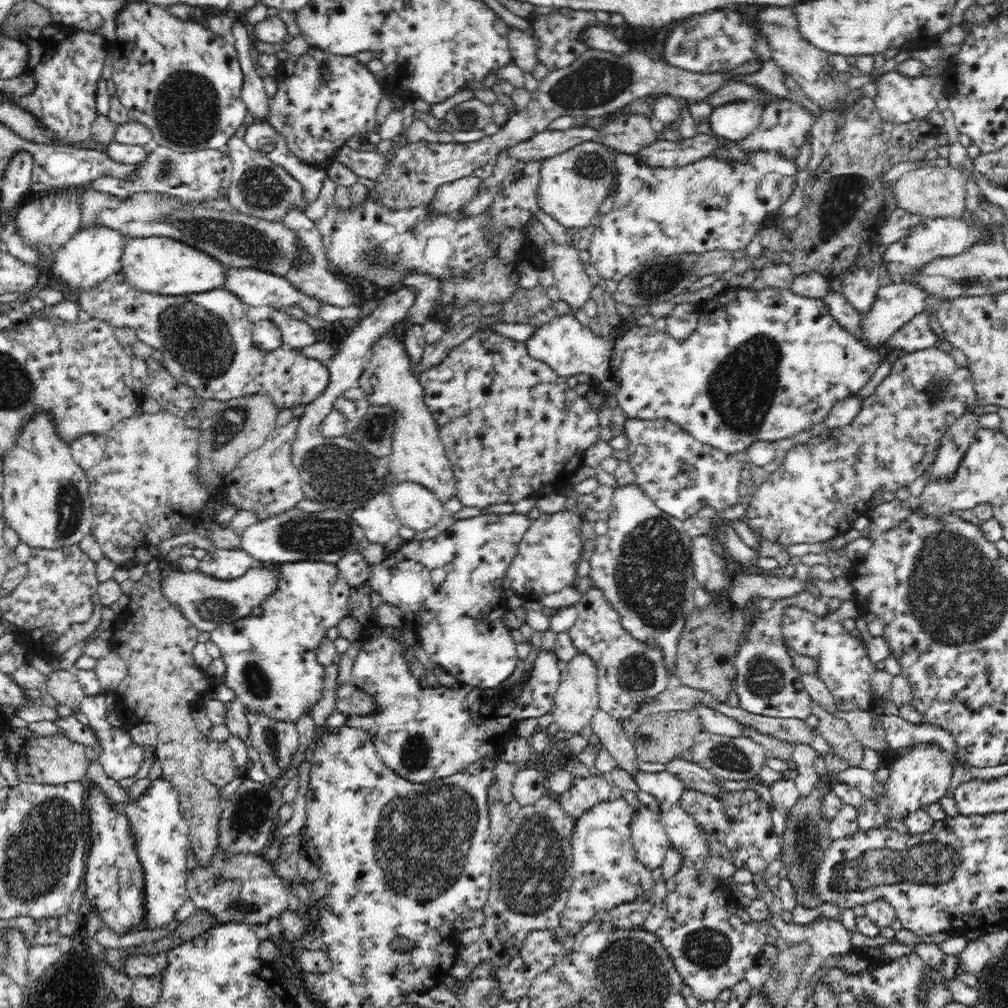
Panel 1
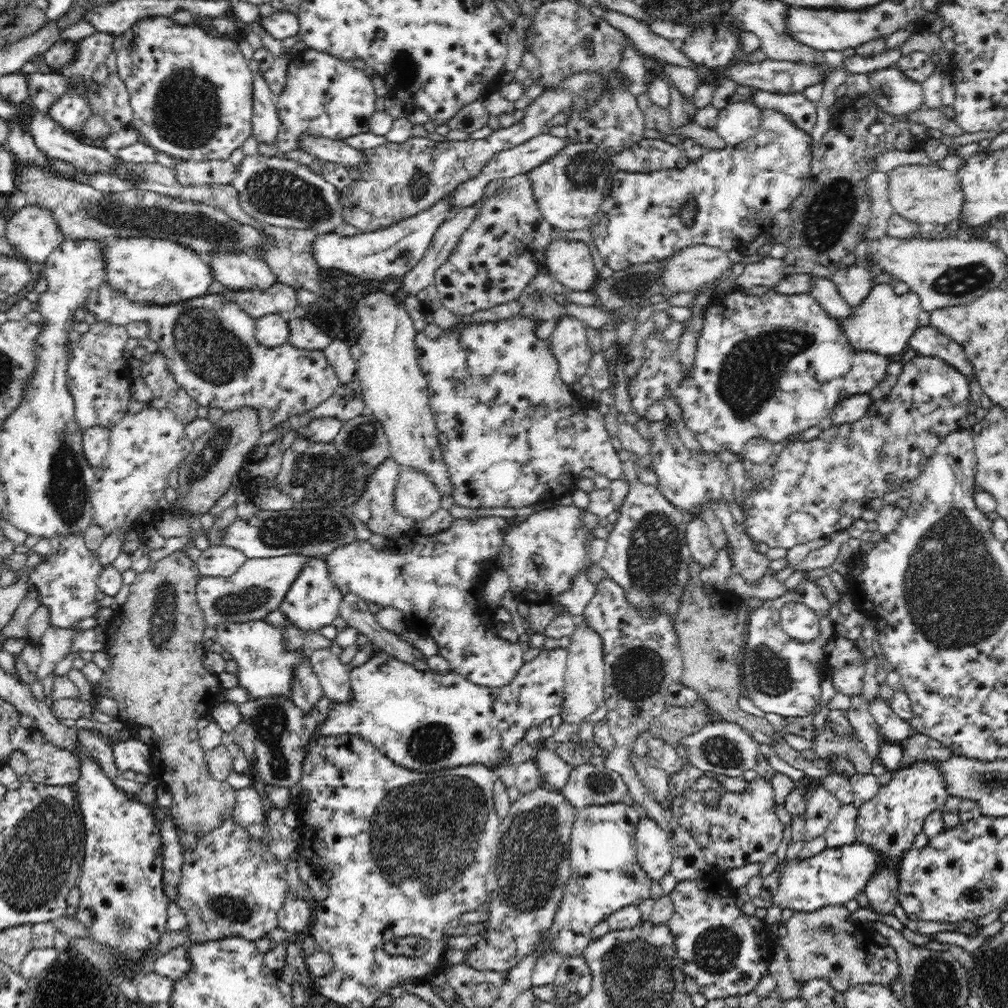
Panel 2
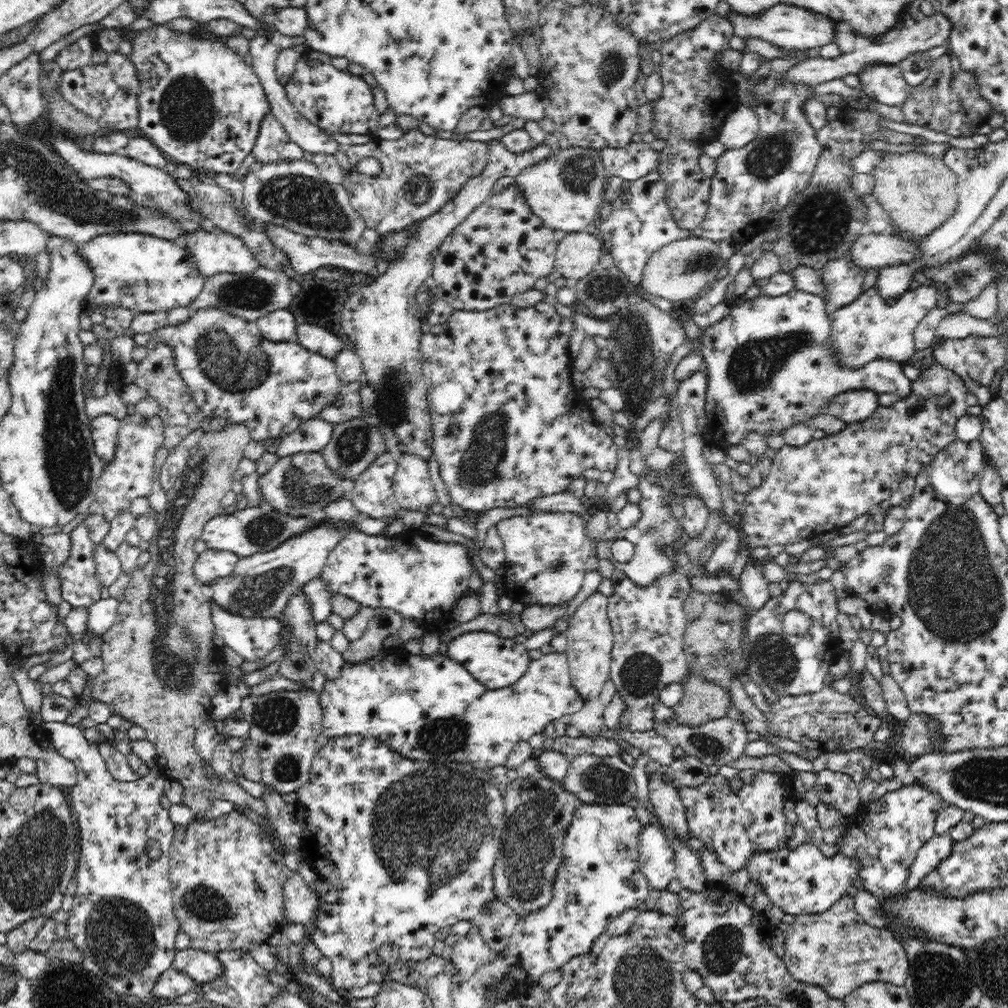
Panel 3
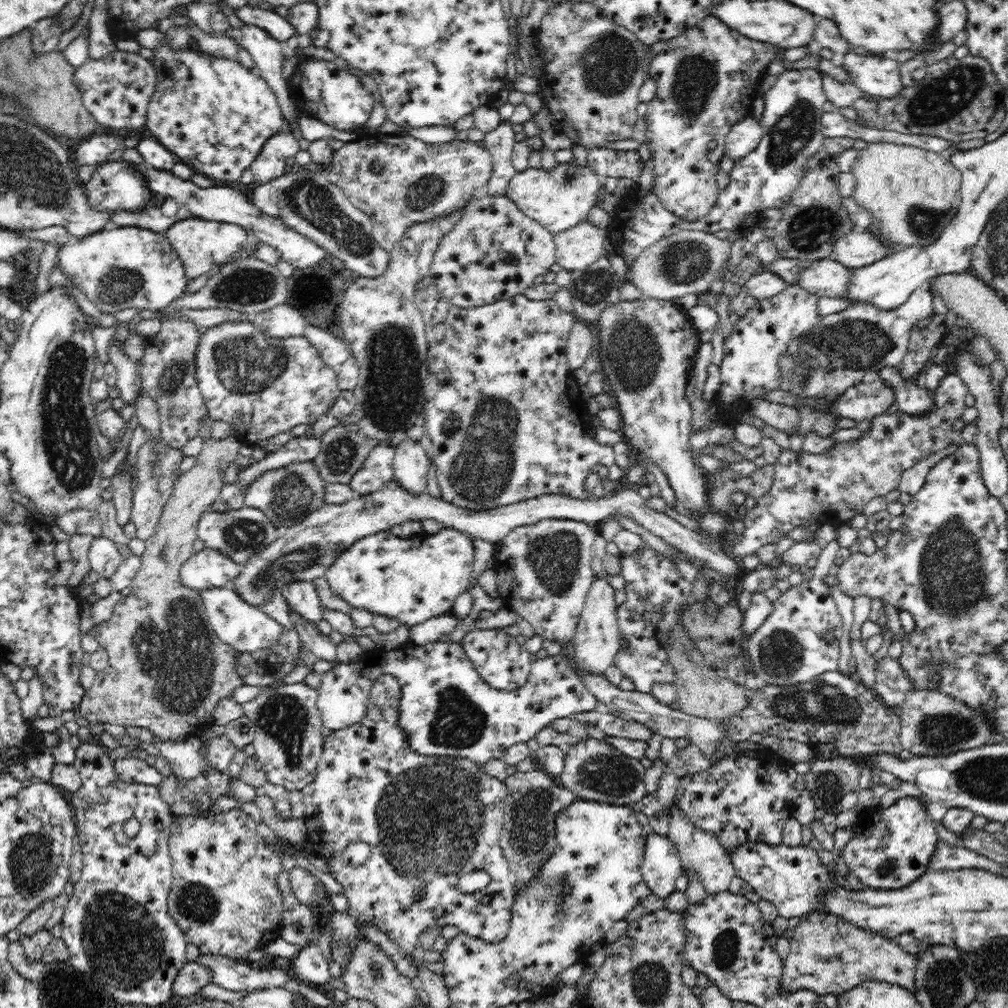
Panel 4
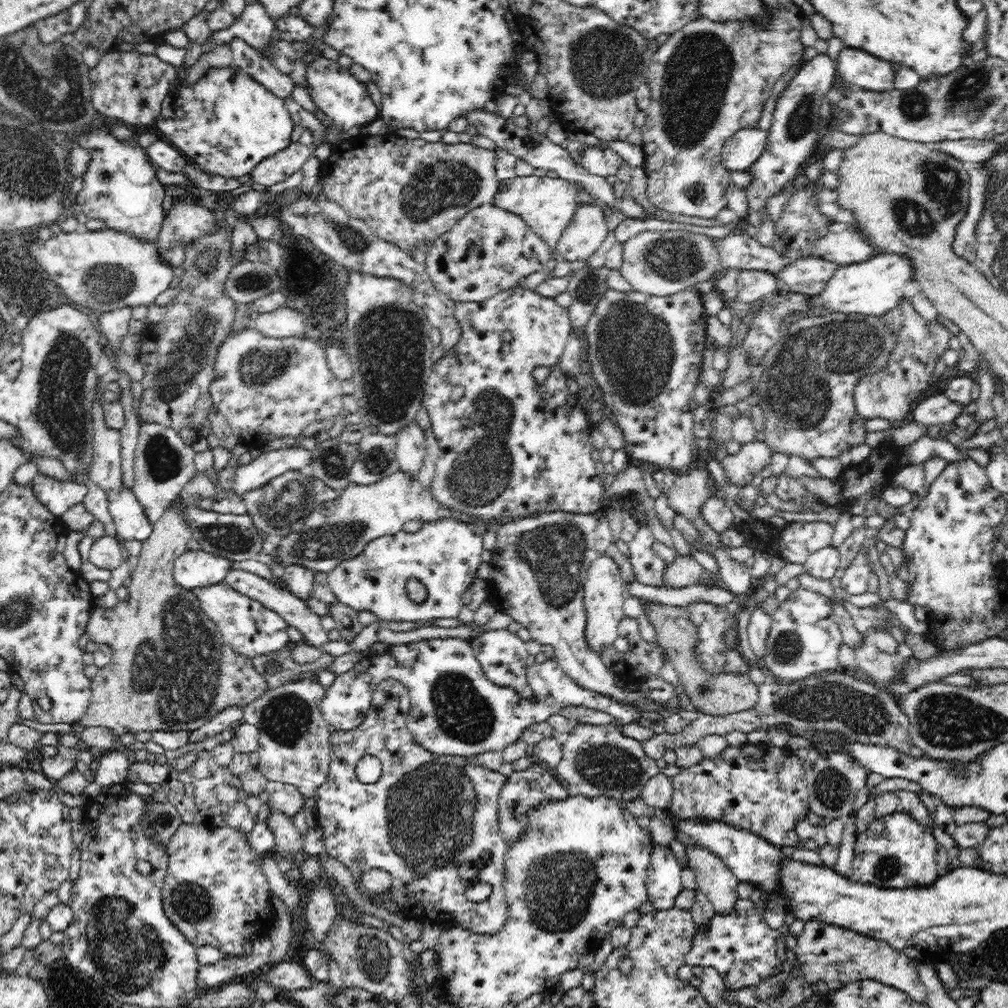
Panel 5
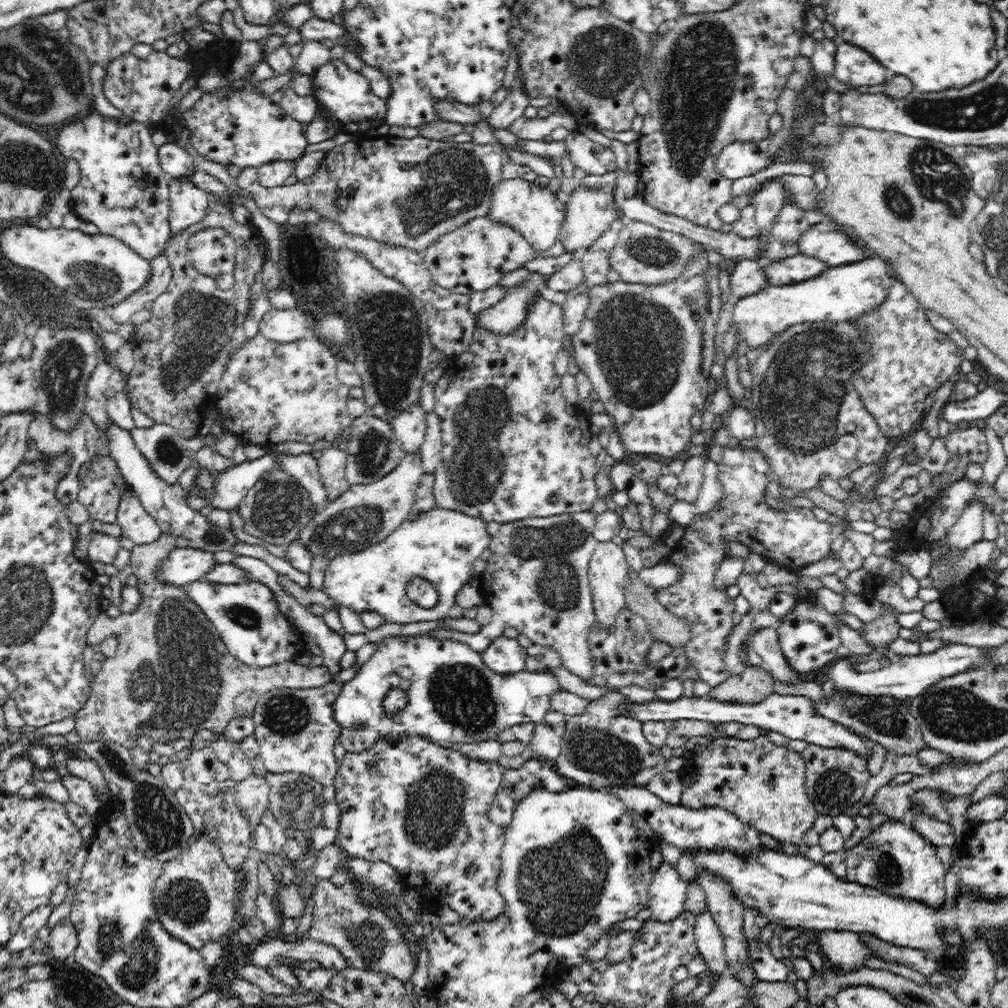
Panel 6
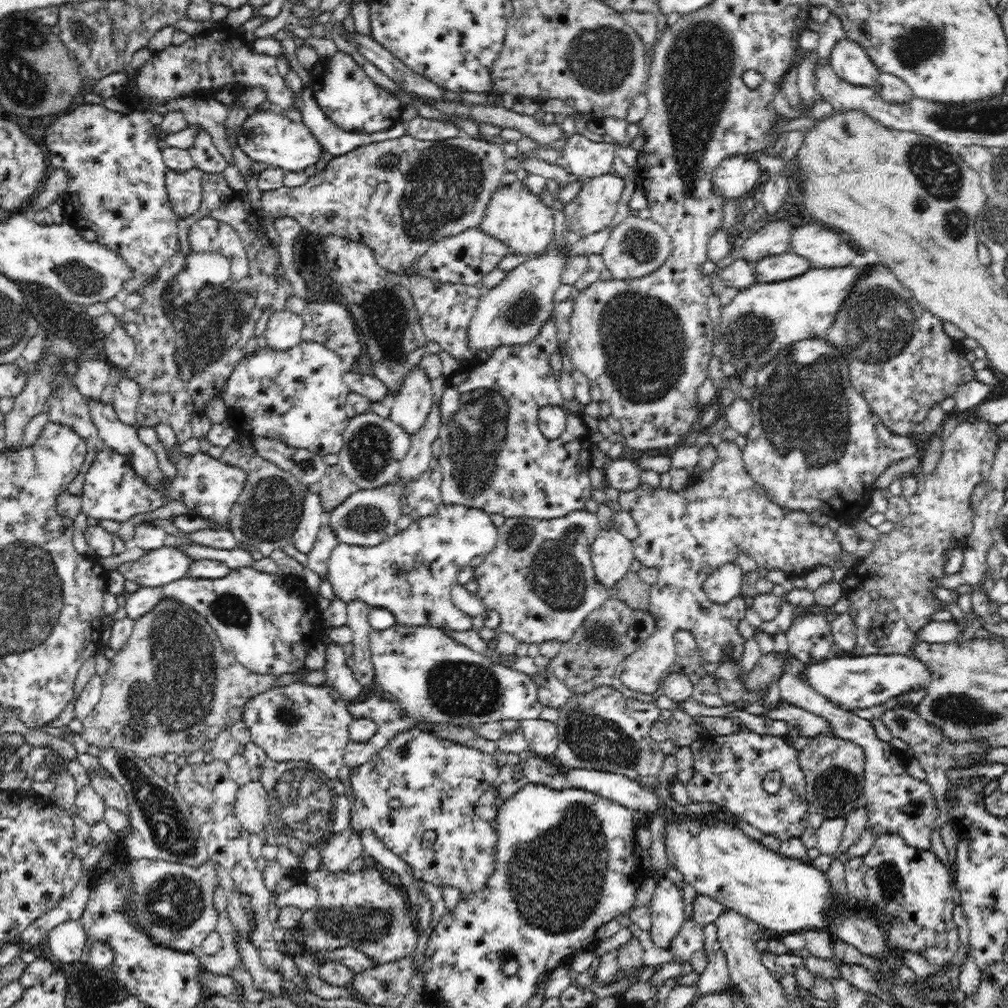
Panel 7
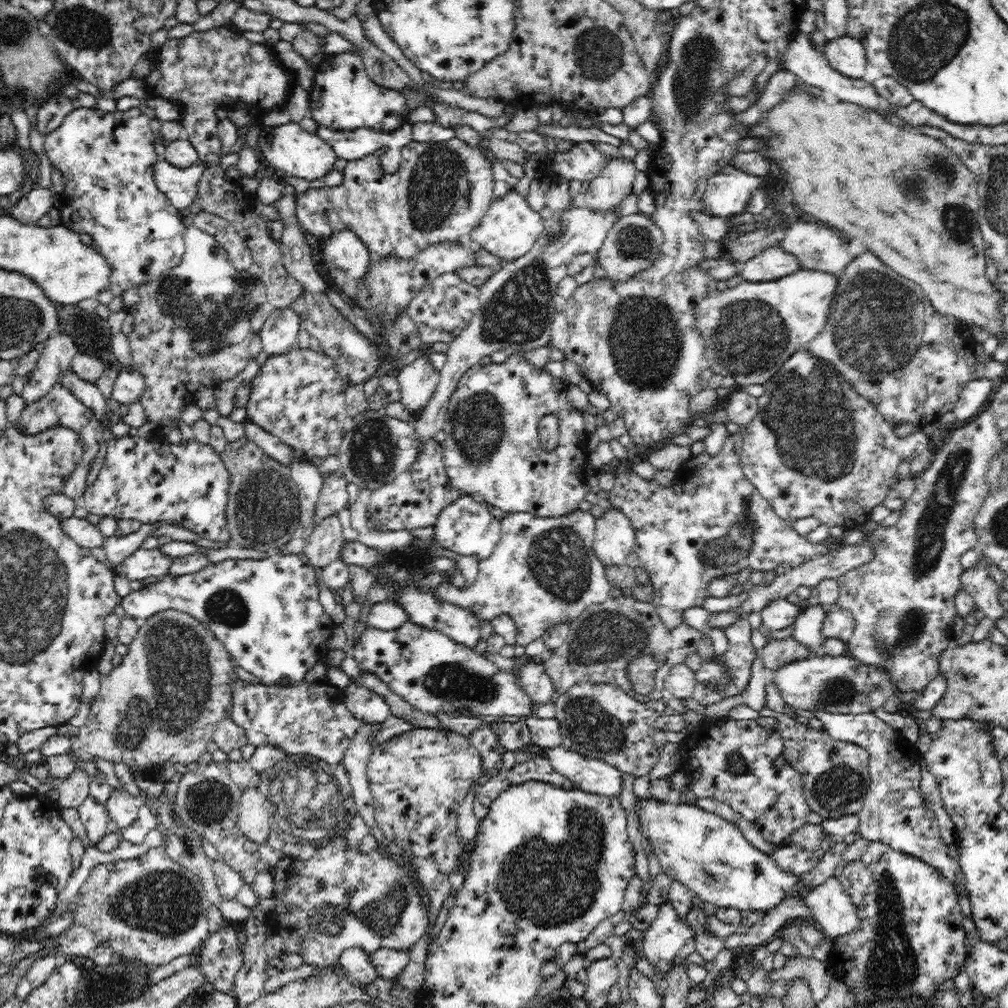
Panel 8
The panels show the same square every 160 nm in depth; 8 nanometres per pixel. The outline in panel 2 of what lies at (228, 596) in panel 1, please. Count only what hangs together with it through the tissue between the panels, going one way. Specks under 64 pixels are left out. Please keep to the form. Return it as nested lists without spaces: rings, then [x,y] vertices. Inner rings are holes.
[[[302,555],[248,559],[232,576],[201,575],[196,582],[196,604],[202,611],[206,627],[216,630],[223,623],[263,621],[266,614],[276,610],[284,600],[284,594],[308,559]]]

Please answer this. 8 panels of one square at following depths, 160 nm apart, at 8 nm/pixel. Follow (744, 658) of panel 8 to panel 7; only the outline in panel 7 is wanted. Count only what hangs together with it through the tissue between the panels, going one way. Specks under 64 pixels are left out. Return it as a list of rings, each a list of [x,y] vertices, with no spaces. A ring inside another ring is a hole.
[[[735,441],[722,442],[715,446],[717,462],[705,480],[698,485],[689,484],[681,492],[669,489],[653,488],[647,483],[641,483],[636,489],[621,492],[618,504],[632,516],[639,530],[639,536],[632,542],[634,556],[644,567],[654,567],[659,570],[656,584],[650,587],[649,610],[657,617],[655,632],[641,645],[629,654],[616,667],[615,675],[628,686],[630,690],[650,694],[658,688],[658,682],[665,676],[676,659],[675,633],[686,630],[695,638],[696,649],[699,650],[699,663],[703,665],[708,675],[711,675],[724,660],[726,644],[730,644],[733,654],[732,661],[738,662],[744,648],[744,639],[738,632],[738,623],[744,618],[746,605],[741,595],[726,603],[712,602],[703,589],[707,578],[728,562],[735,562],[736,554],[743,550],[759,564],[760,568],[778,568],[789,577],[804,575],[816,566],[828,566],[832,570],[840,568],[841,556],[844,554],[841,542],[836,533],[827,525],[819,526],[815,516],[804,510],[788,510],[776,504],[768,495],[766,488],[754,482],[748,475],[743,461],[743,454]]]

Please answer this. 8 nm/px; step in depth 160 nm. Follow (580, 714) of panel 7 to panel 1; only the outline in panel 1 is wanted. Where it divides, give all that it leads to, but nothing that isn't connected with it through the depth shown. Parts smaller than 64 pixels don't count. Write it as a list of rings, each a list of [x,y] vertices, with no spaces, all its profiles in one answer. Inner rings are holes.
[[[595,775],[580,779],[574,777],[572,788],[557,798],[564,813],[573,821],[577,821],[580,816],[588,812],[589,808],[610,800],[612,798],[610,790],[612,790],[610,779],[605,781],[602,777]]]

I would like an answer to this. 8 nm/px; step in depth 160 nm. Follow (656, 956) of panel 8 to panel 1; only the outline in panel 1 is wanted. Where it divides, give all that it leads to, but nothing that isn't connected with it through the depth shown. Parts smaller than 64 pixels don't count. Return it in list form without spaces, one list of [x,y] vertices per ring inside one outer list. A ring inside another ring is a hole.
[[[644,805],[634,810],[630,841],[638,860],[652,871],[664,863],[670,850],[667,833],[654,810]]]

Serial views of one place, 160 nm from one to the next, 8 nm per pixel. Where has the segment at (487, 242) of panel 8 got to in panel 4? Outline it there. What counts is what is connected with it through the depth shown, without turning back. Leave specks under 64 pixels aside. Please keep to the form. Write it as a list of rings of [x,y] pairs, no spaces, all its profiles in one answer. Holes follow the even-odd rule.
[[[572,158],[569,162],[558,163],[557,167],[528,167],[522,172],[518,171],[510,180],[506,195],[511,197],[526,216],[556,234],[586,221],[590,210],[601,203],[603,191],[598,174],[587,164],[579,164],[578,159]]]

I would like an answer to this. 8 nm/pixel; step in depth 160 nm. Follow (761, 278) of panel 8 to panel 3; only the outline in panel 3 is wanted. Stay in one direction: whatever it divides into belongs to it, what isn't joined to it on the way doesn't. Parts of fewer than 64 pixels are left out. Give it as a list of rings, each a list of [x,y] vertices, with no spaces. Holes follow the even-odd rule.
[[[849,255],[828,261],[820,271],[829,296],[827,303],[825,303],[828,314],[836,312],[838,308],[852,304],[864,292],[862,286],[864,286],[865,271],[856,266]]]

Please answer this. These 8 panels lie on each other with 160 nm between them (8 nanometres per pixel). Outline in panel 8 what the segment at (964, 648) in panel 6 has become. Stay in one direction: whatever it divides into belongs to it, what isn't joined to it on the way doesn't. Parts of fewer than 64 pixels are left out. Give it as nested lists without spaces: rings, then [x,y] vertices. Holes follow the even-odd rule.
[[[847,654],[842,656],[808,656],[785,664],[775,672],[774,680],[785,704],[794,708],[819,708],[836,714],[872,713],[894,694],[891,674],[883,668],[862,664]]]

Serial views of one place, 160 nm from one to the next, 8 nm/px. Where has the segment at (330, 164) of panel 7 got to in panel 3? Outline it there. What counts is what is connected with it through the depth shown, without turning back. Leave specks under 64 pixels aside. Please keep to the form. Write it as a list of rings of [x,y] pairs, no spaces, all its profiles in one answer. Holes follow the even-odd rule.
[[[418,127],[405,133],[400,140],[373,138],[368,144],[344,148],[352,165],[368,156],[380,163],[381,171],[377,175],[348,173],[343,181],[352,209],[360,213],[366,228],[373,228],[379,236],[398,232],[438,212],[470,178],[484,170],[489,146],[493,143],[442,140],[427,136]]]

